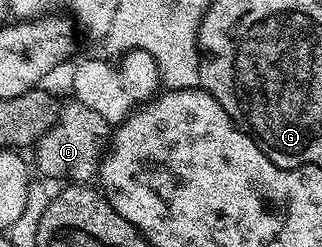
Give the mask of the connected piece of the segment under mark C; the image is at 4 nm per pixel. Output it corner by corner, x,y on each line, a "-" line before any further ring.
75,101
63,102
58,111
58,122
33,144
33,166
36,171
38,166
39,173
50,179
66,179
62,181
73,181
78,185
89,184
98,174
98,164
102,161
111,131
111,124
88,106

